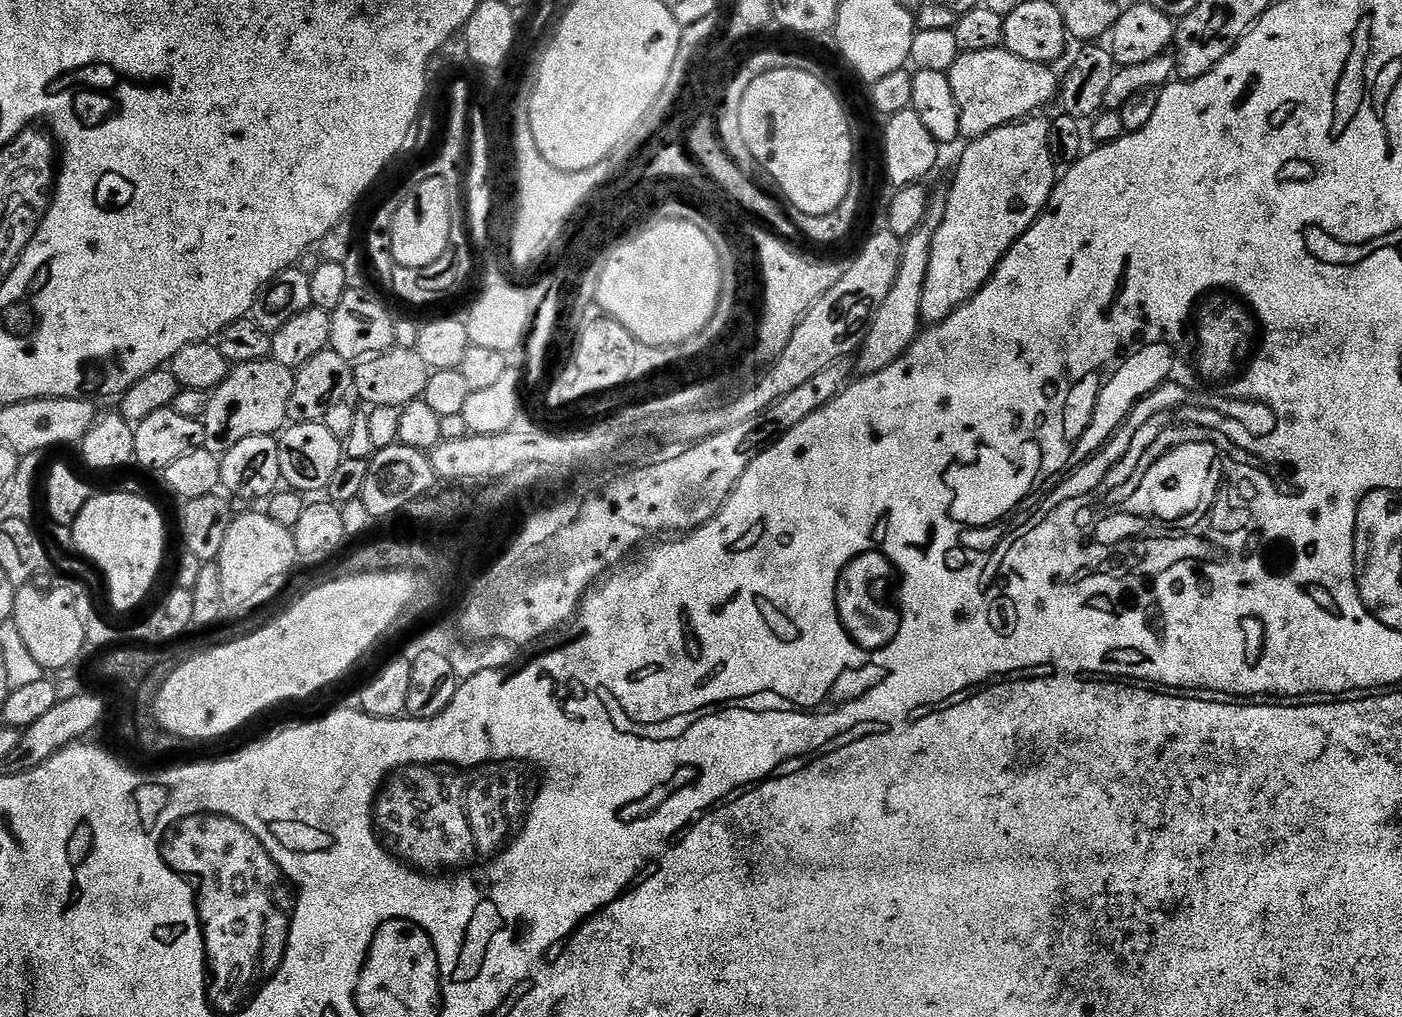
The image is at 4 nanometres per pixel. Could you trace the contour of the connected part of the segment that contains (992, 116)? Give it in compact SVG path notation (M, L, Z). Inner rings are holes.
M999 46L977 52L963 52L948 71L950 90L958 102L960 135L969 141L990 134L1007 124L1029 119L1043 104L1055 101L1058 96L1057 69L1047 64L1026 62L1018 54L1010 54ZM968 136L968 137L967 137Z

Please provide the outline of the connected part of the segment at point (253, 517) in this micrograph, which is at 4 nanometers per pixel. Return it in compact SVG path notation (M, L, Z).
M264 510L244 512L241 516L239 513L233 519L230 531L226 534L226 542L222 542L218 563L222 570L222 602L225 609L229 613L252 612L255 608L270 603L287 586L292 571L298 568L298 557L292 537L292 529L282 526L279 522L274 522L274 518L270 518L267 511Z

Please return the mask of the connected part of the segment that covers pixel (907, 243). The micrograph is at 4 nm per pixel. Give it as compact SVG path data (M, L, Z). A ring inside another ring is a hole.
M933 195L926 218L920 223L918 230L903 237L904 249L900 255L898 277L894 280L894 286L891 287L882 306L875 312L875 318L858 346L854 364L861 375L888 368L919 335L922 290L925 289L926 270L930 266L930 248L934 242L934 234L938 226L942 226L942 214L946 214L946 199L943 195Z

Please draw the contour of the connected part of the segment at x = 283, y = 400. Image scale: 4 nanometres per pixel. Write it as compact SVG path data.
M272 359L235 365L208 397L204 446L215 456L223 457L238 442L255 436L276 436L289 423L290 394L294 394L296 374Z

